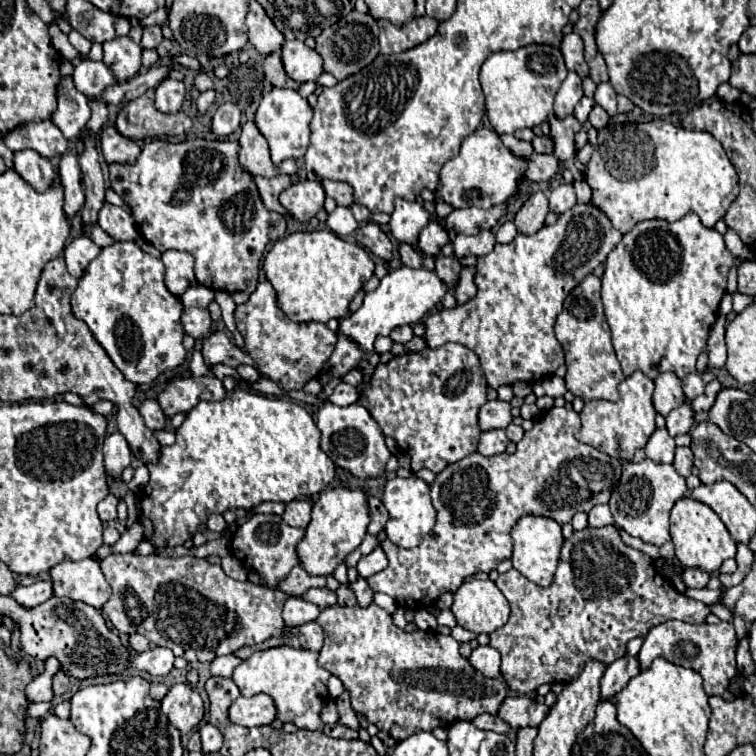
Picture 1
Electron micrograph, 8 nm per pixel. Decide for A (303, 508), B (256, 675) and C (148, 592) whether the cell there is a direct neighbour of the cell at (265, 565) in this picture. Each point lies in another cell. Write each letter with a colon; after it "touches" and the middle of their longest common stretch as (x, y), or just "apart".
A: touches (289, 524)
B: apart
C: touches (267, 586)

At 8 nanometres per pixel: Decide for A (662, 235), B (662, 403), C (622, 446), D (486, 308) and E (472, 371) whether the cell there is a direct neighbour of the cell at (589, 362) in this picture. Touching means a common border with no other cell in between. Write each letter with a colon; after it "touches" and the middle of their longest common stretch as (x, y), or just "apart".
A: touches (609, 330)
B: apart
C: touches (606, 399)
D: touches (559, 314)
E: apart

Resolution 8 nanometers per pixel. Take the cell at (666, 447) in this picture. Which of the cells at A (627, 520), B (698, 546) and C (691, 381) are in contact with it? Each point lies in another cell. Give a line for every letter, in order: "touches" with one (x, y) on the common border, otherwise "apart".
A: touches (658, 462)
B: apart
C: apart

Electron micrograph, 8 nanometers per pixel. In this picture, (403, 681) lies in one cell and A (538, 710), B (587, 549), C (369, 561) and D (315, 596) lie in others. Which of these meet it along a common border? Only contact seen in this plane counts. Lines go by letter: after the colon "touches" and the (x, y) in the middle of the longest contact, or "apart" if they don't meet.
A: touches (501, 702)
B: touches (505, 685)
C: apart
D: touches (328, 605)

